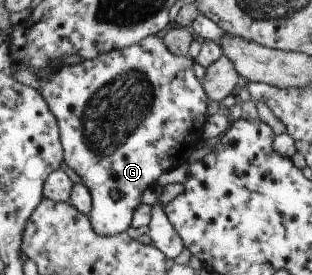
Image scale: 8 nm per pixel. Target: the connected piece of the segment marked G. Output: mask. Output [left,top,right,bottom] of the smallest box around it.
[41,36,209,236]

